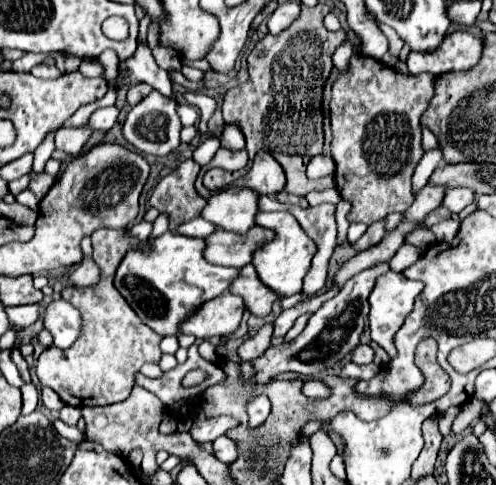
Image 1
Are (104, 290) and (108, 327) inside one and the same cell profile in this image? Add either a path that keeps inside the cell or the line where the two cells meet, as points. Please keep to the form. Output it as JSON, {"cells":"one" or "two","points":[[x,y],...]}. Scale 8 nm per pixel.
{"cells":"one","points":[[112,309]]}

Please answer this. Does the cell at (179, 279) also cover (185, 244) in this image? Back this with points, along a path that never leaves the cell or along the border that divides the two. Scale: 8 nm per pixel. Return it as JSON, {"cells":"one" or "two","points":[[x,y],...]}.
{"cells":"one","points":[[182,255]]}

